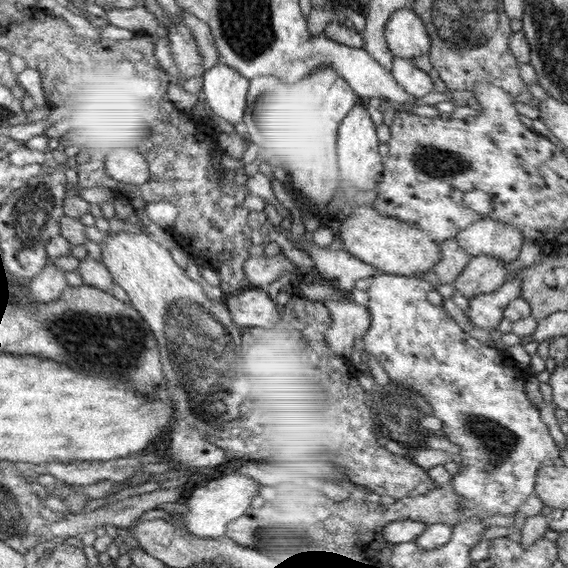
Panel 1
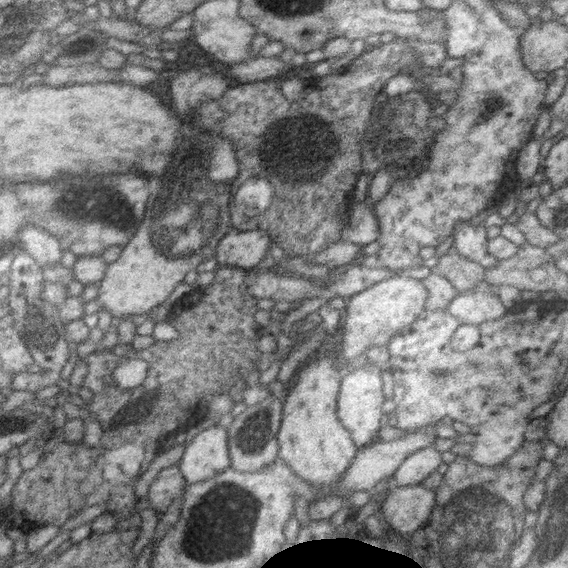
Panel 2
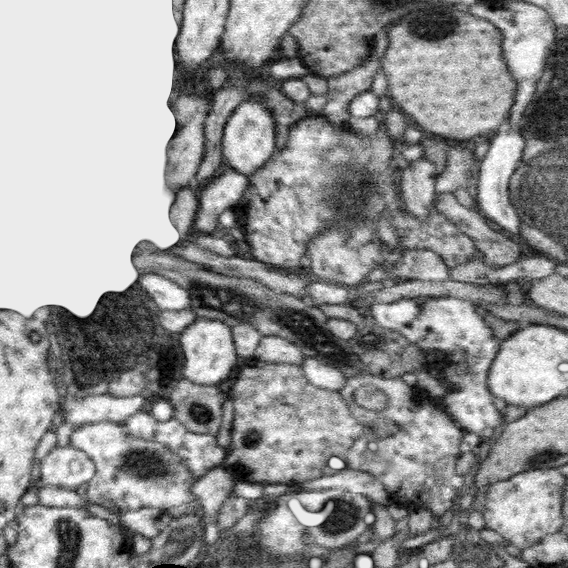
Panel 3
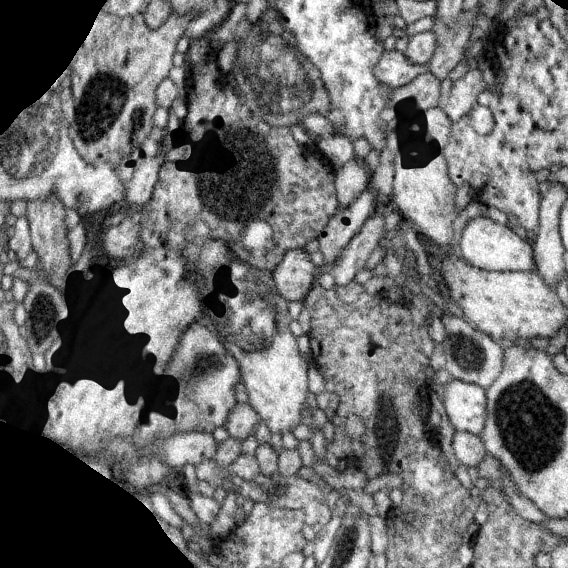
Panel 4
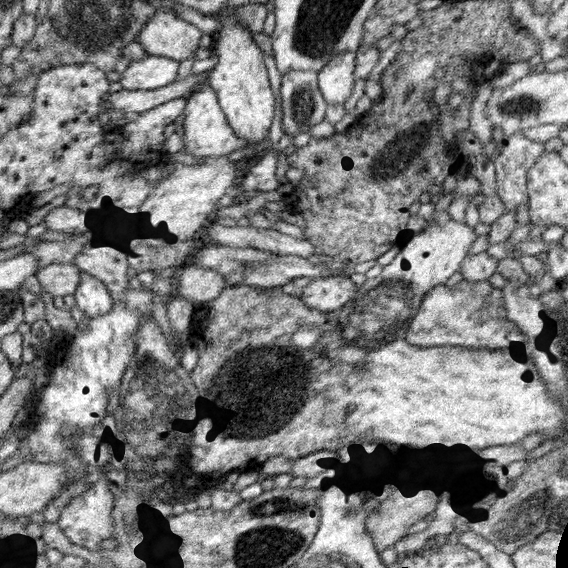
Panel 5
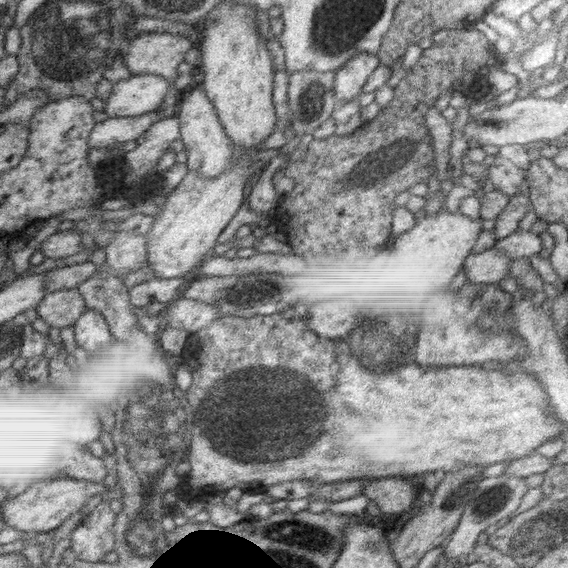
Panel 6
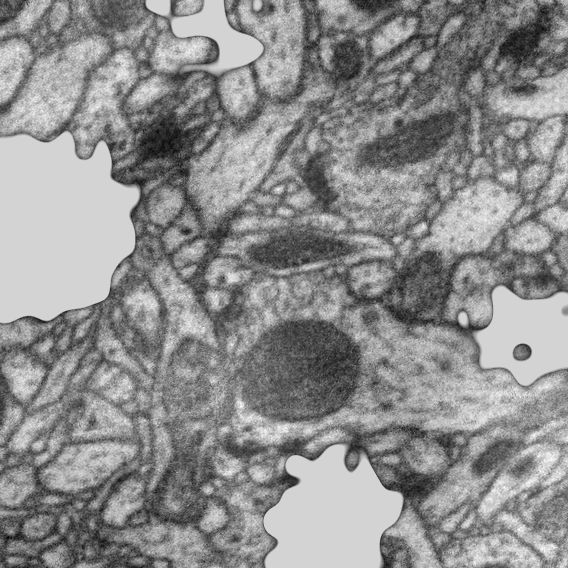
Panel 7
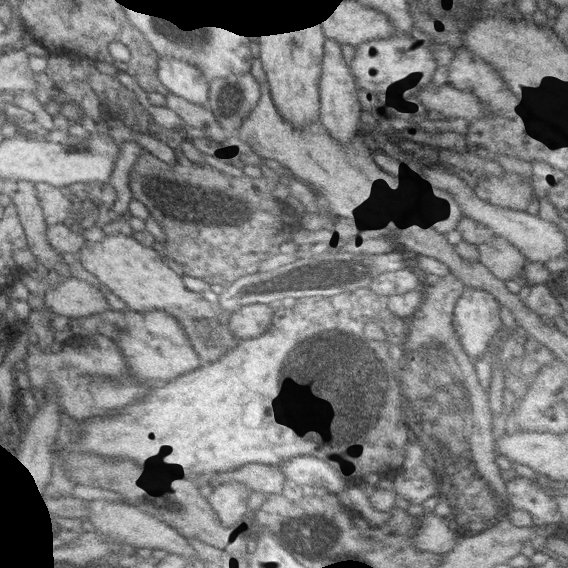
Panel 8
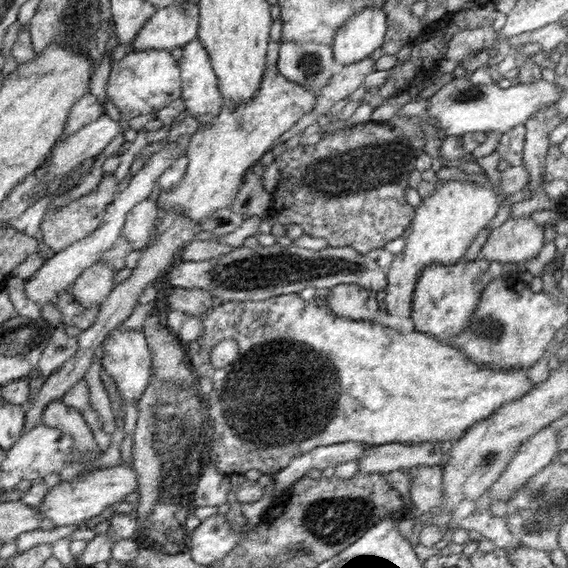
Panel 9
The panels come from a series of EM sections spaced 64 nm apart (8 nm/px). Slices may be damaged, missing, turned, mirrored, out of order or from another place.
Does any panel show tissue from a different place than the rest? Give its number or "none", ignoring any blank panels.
3

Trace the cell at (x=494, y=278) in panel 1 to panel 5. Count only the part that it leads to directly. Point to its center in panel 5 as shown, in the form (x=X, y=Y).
(x=102, y=261)

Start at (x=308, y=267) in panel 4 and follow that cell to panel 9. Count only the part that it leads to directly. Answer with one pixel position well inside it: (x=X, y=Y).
(x=352, y=301)

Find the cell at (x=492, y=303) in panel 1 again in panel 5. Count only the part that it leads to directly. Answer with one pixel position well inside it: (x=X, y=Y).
(x=93, y=298)

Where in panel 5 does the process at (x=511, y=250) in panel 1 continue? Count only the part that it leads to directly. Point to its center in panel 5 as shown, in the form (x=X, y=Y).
(x=71, y=221)

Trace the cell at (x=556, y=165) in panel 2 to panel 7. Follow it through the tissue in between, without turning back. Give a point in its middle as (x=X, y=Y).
(x=25, y=374)

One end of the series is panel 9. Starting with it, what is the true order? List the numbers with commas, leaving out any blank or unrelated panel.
9, 8, 7, 6, 5, 4, 2, 1

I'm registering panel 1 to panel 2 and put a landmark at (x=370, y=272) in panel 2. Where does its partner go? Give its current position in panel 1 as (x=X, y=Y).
(x=365, y=275)

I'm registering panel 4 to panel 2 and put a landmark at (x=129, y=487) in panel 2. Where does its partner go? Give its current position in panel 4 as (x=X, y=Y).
(x=451, y=486)

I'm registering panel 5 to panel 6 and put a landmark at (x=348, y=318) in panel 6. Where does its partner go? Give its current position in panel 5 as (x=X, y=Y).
(x=348, y=296)

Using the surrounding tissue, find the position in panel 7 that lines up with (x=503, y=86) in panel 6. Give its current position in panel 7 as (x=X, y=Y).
(x=554, y=51)

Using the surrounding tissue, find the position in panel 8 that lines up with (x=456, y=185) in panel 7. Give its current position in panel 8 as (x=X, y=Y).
(x=147, y=244)

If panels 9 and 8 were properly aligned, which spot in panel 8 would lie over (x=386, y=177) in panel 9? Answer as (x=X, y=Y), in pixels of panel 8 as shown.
(x=179, y=217)

